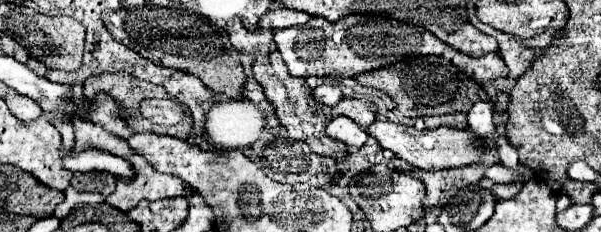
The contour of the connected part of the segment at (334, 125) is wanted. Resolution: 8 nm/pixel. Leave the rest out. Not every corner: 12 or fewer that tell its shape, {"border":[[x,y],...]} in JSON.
{"border":[[331,119],[327,135],[351,147],[361,147],[369,139],[367,131],[347,121]]}

